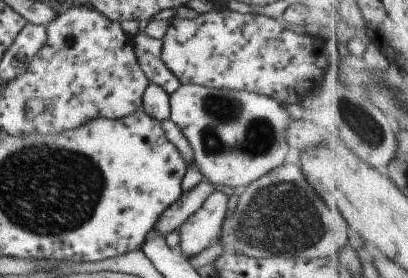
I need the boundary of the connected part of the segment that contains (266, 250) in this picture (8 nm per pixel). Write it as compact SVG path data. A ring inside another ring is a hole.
M284 163L245 187L233 214L227 215L222 222L221 234L216 243L220 242L224 245L223 253L230 252L236 256L317 260L332 257L333 254L340 257L346 247L357 244L358 239L342 210L333 210L324 203L306 181L300 167Z

